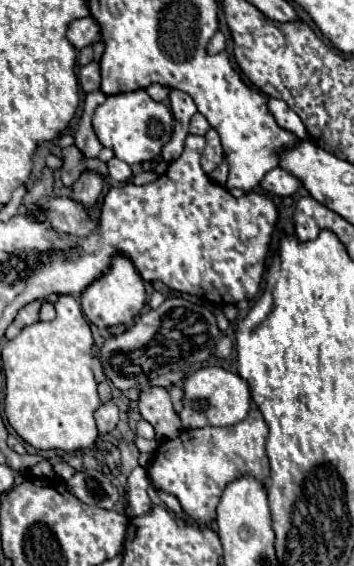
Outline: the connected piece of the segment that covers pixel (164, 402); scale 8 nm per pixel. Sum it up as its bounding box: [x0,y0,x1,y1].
[138,387,182,439]

